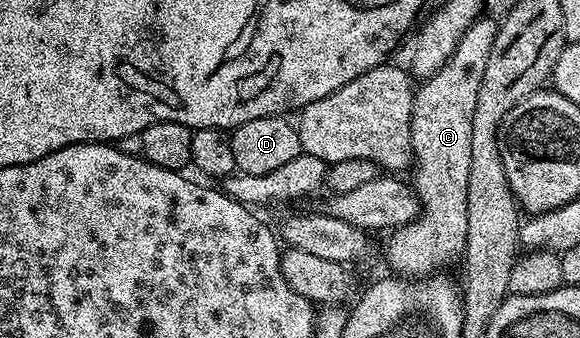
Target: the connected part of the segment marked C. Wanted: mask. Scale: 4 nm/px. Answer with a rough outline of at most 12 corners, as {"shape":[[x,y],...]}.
{"shape":[[479,18],[413,93],[415,219],[392,229],[401,278],[458,263],[471,118],[498,21]]}

